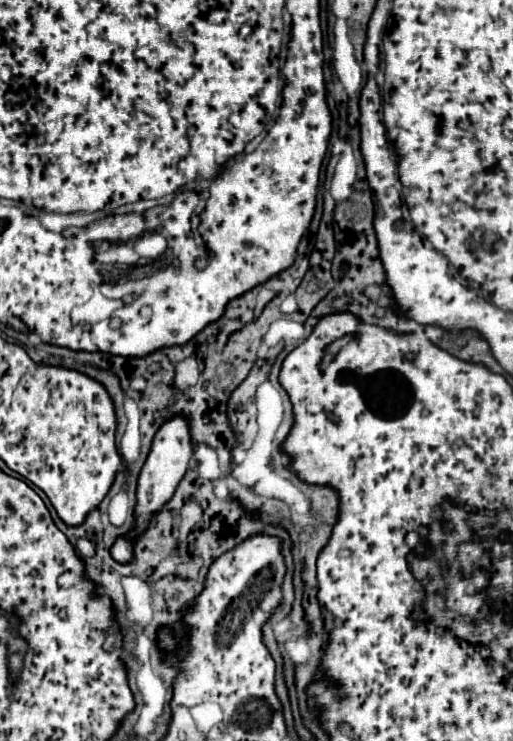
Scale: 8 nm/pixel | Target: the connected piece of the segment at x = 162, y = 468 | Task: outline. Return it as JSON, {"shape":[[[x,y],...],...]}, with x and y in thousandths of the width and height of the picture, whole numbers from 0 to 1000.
{"shape":[[[345,557],[337,560],[333,565],[326,565],[314,579],[306,582],[302,592],[298,592],[298,601],[294,601],[294,609],[290,609],[290,617],[275,633],[275,641],[271,641],[271,655],[267,655],[267,684],[263,684],[263,698],[267,698],[267,714],[251,719],[248,727],[232,725],[224,730],[224,735],[216,738],[216,749],[224,757],[232,760],[251,760],[259,754],[259,735],[255,735],[255,727],[263,719],[275,719],[287,706],[290,706],[290,698],[298,692],[306,692],[341,665],[349,649],[357,646],[361,636],[368,633],[368,625],[372,625],[372,617],[376,617],[376,592],[372,592],[372,579],[368,579],[368,565],[365,560],[357,557]]]}

